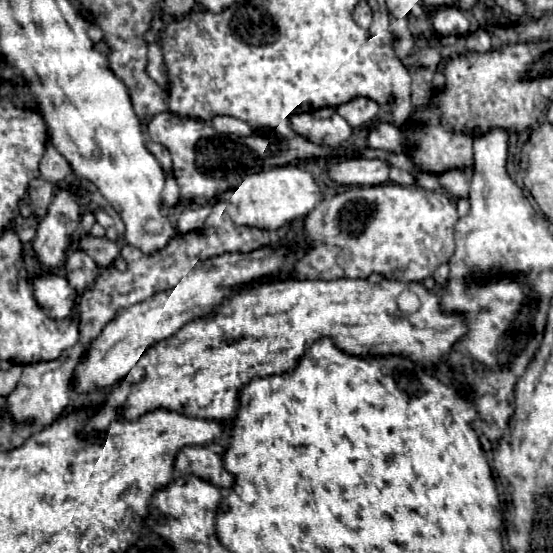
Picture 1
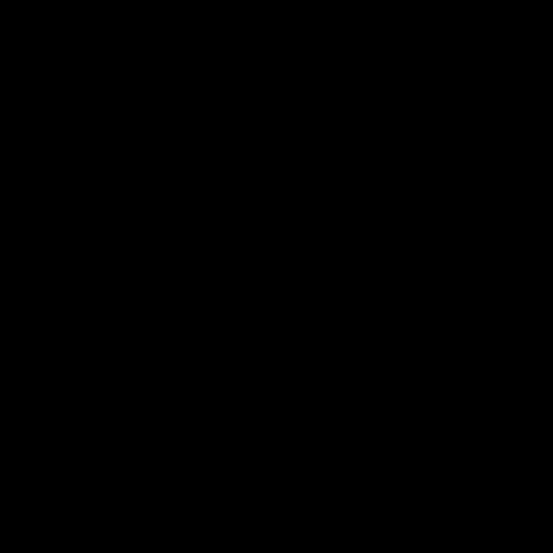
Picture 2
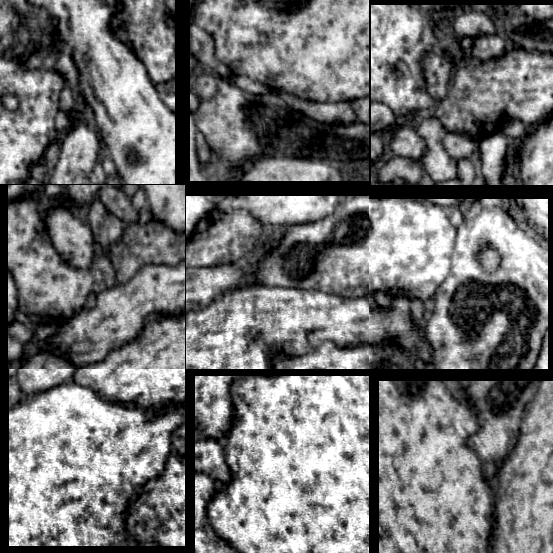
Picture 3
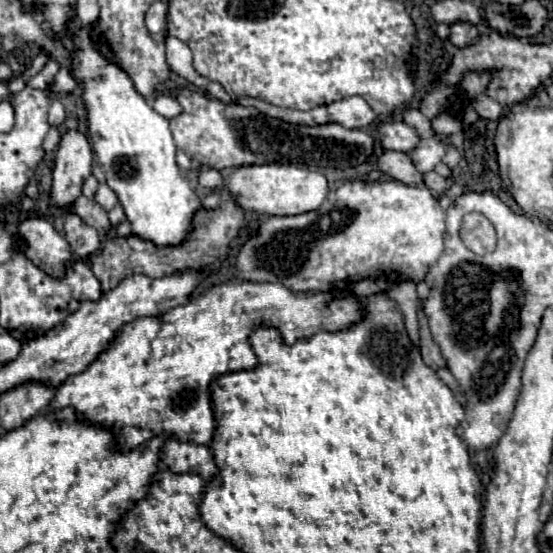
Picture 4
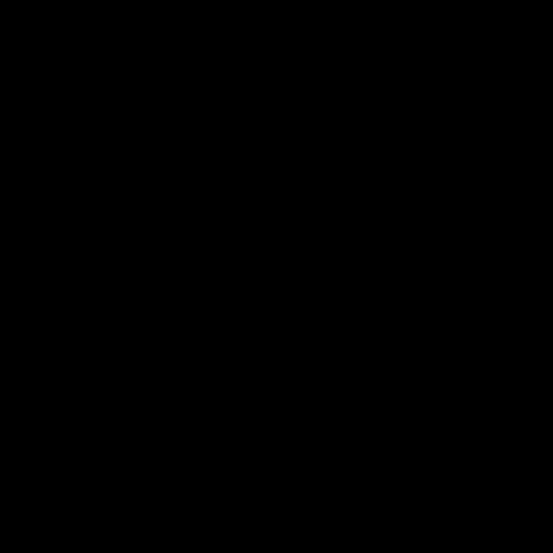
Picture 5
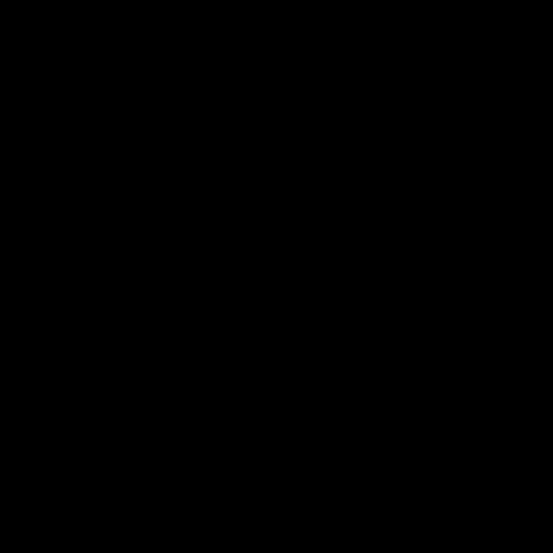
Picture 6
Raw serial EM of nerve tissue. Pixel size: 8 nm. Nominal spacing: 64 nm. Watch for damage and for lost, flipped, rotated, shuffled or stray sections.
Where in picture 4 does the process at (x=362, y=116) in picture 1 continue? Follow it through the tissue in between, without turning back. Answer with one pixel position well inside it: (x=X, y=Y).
(x=353, y=112)

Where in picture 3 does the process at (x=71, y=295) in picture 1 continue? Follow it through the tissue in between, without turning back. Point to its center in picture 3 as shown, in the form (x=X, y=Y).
(x=73, y=239)

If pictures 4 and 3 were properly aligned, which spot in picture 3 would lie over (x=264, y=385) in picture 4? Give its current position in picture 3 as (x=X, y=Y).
(x=280, y=388)

